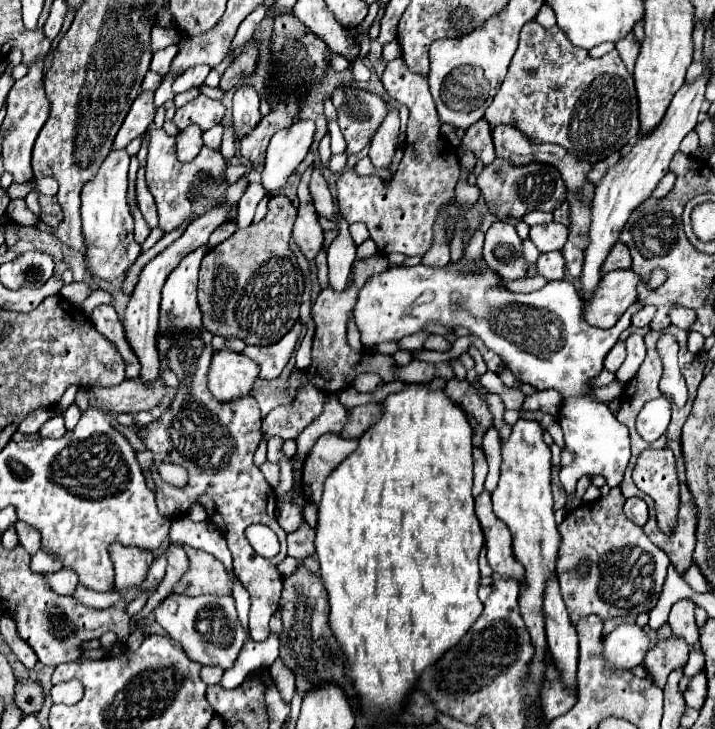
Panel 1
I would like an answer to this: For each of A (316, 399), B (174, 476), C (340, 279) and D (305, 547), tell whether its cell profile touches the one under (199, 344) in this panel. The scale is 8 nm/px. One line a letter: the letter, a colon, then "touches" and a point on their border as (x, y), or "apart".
A: touches (258, 444)
B: touches (182, 468)
C: apart
D: touches (286, 544)

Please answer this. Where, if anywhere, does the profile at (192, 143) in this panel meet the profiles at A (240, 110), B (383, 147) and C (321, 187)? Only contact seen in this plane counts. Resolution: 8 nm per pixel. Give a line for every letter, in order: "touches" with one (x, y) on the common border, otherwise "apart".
A: apart
B: apart
C: apart

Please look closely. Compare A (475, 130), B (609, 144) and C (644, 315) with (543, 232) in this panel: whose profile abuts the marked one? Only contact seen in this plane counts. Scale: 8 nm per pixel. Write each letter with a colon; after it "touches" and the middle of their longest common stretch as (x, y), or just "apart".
A: apart
B: apart
C: apart

